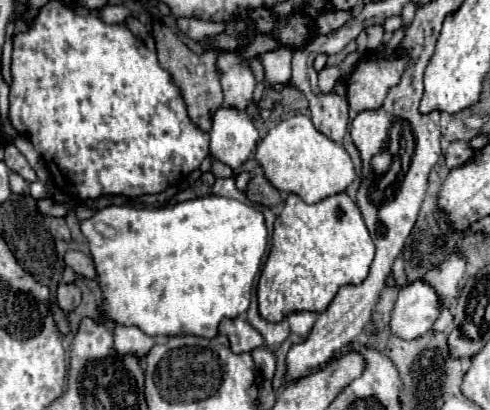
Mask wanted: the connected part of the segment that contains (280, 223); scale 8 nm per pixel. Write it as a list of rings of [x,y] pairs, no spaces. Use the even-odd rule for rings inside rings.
[[[290,194],[274,222],[272,248],[258,282],[258,306],[264,320],[278,322],[290,312],[324,312],[344,284],[360,284],[374,260],[374,244],[354,200],[346,194],[306,204]]]

